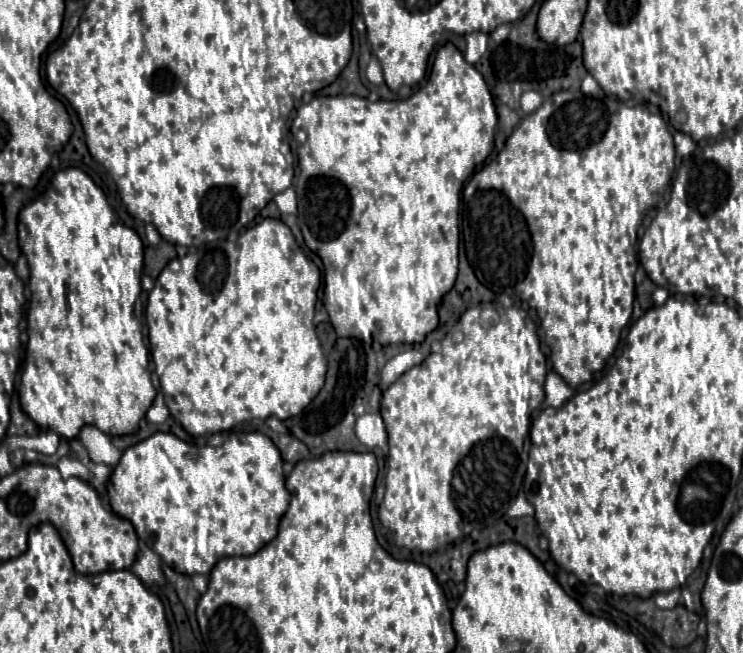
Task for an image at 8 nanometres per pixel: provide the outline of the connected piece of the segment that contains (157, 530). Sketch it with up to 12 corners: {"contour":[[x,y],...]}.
{"contour":[[154,433],[110,507],[184,575],[254,555],[288,511],[262,433]]}

